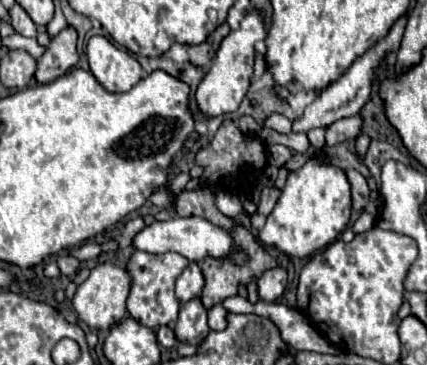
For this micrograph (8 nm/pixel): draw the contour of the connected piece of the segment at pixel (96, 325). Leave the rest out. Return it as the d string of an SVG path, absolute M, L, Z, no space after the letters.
M103 262L103 264L97 264L91 270L89 278L77 288L71 304L77 310L79 318L91 330L107 330L107 328L111 328L113 324L119 324L125 318L125 314L127 314L125 302L127 302L129 290L131 290L131 274L125 268L119 268L117 264Z

